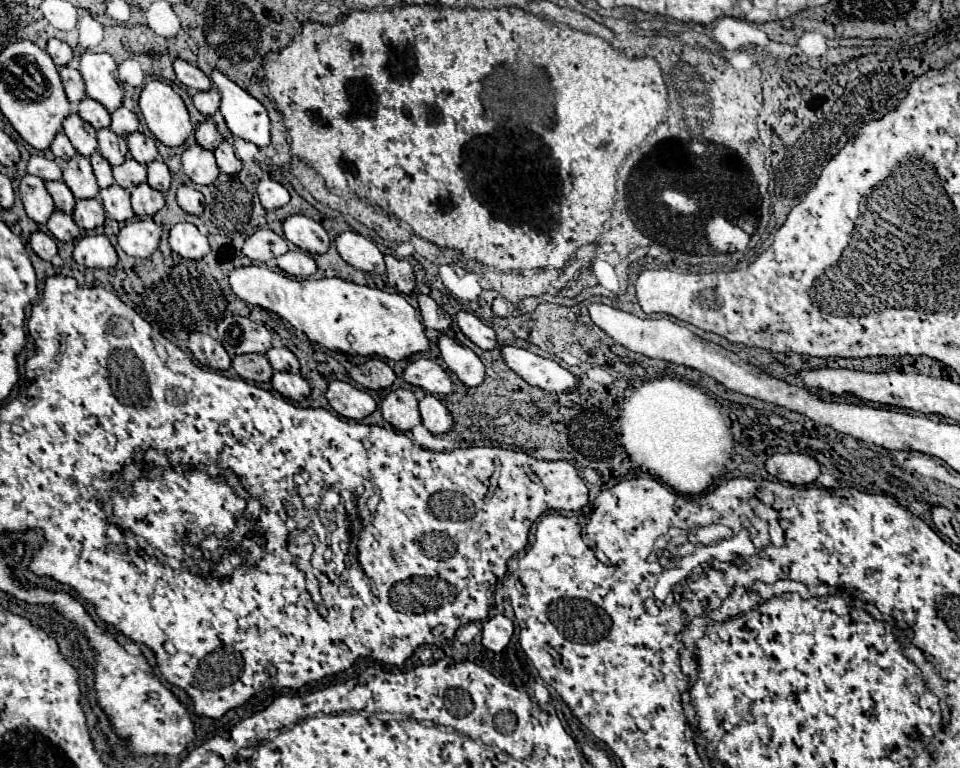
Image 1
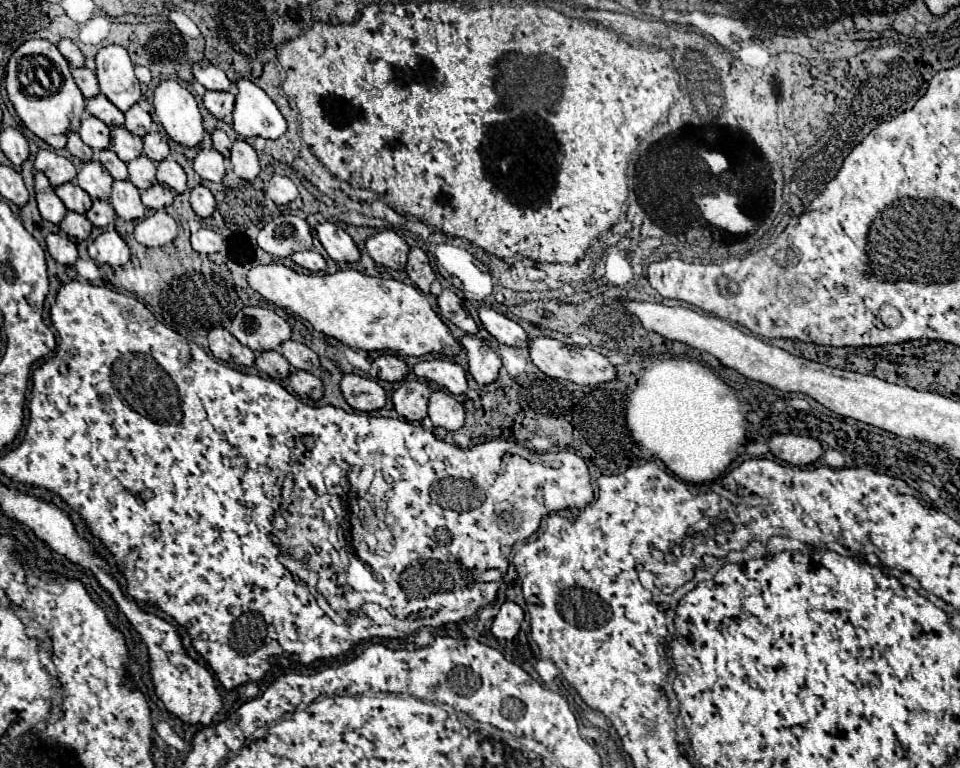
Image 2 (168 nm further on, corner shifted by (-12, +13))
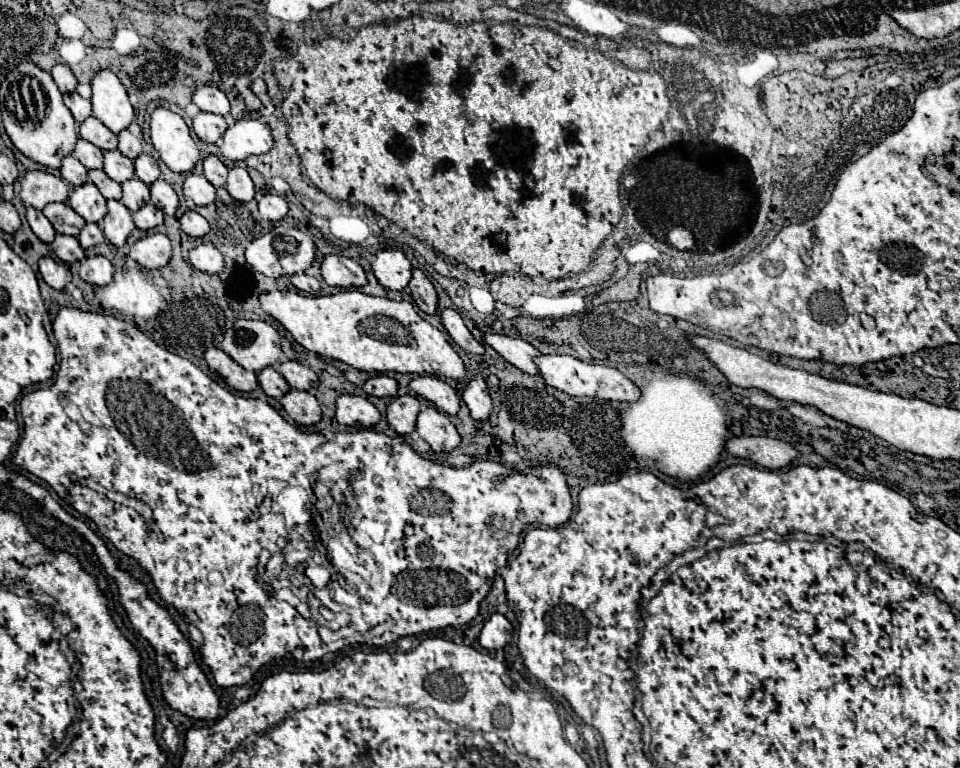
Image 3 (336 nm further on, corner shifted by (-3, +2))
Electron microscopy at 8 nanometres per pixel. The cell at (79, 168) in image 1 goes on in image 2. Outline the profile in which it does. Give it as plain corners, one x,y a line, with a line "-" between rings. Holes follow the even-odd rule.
100,161
84,163
76,177
76,185
80,185
92,199
102,199
102,201
110,199
112,181
114,179
108,175
108,171
100,167

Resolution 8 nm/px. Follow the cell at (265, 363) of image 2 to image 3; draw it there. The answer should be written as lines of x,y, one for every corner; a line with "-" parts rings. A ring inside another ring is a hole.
271,366
263,368
257,374
257,382
259,382
261,390
271,398
281,398
289,390
289,384
285,382
285,378
281,378
281,374

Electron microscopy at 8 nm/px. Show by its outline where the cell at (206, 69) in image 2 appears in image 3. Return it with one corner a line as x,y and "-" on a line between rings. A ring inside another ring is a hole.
197,86
193,92
193,102
203,112
213,112
213,114
221,114
221,116
225,116
229,112
227,96
215,86

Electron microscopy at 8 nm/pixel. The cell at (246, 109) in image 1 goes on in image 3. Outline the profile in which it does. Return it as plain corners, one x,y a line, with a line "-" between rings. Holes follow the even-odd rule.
241,118
229,126
221,140
221,154
231,162
241,162
251,154
265,154
273,148
269,124
257,118

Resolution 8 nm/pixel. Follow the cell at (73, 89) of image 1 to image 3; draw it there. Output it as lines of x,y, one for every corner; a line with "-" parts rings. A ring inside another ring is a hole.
71,92
71,94
65,94
65,106
71,110
73,118
77,124
81,124
87,116
91,116
91,102
81,98
77,92

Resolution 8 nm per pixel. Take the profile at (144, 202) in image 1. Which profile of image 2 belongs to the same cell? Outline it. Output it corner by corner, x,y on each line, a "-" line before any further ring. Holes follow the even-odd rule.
154,185
146,191
140,191
142,195
142,203
144,207
148,209
162,209
162,207
168,207
174,199
174,193
168,189
168,187
162,187
162,185

